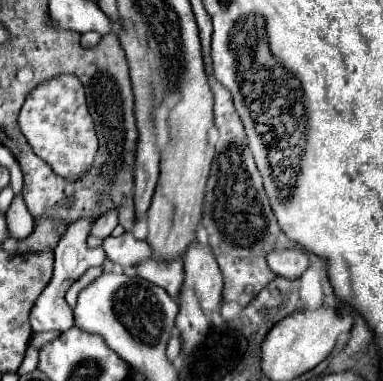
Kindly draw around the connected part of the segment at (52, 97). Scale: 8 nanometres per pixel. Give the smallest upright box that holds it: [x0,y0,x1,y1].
[20,75,98,181]

